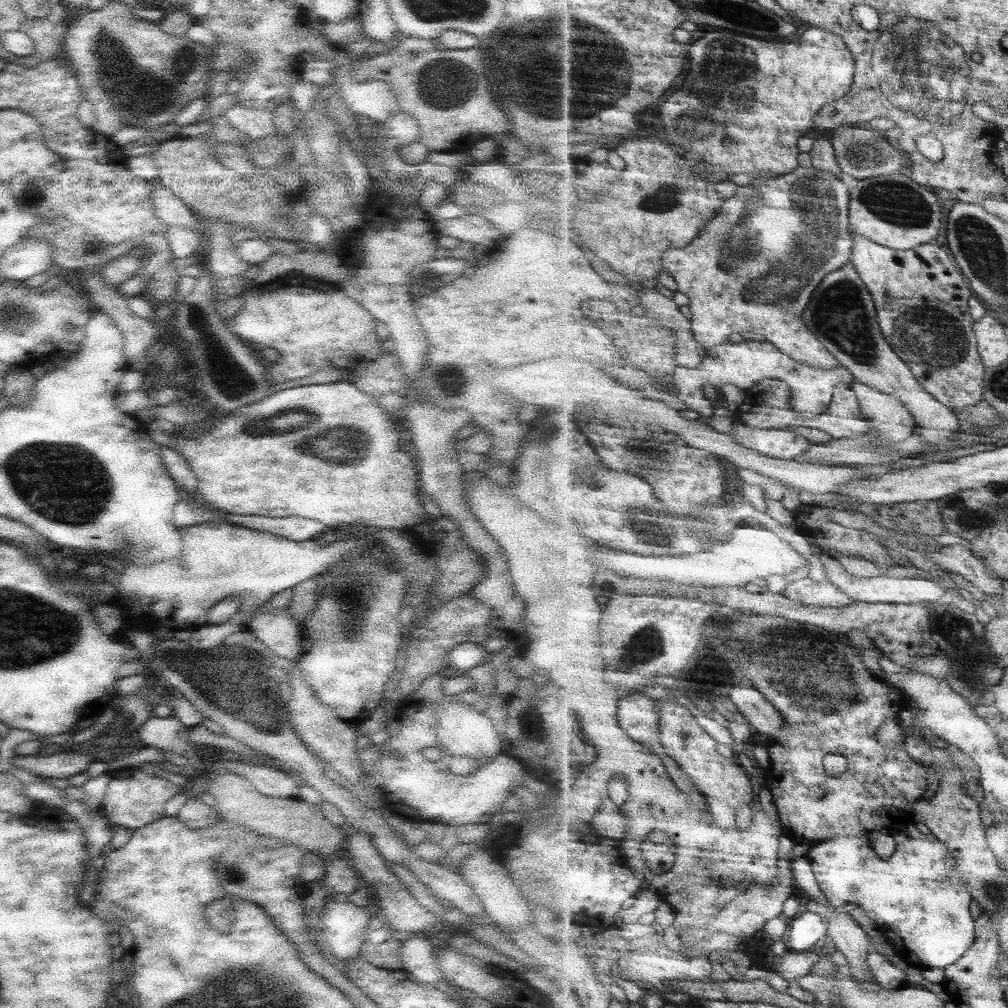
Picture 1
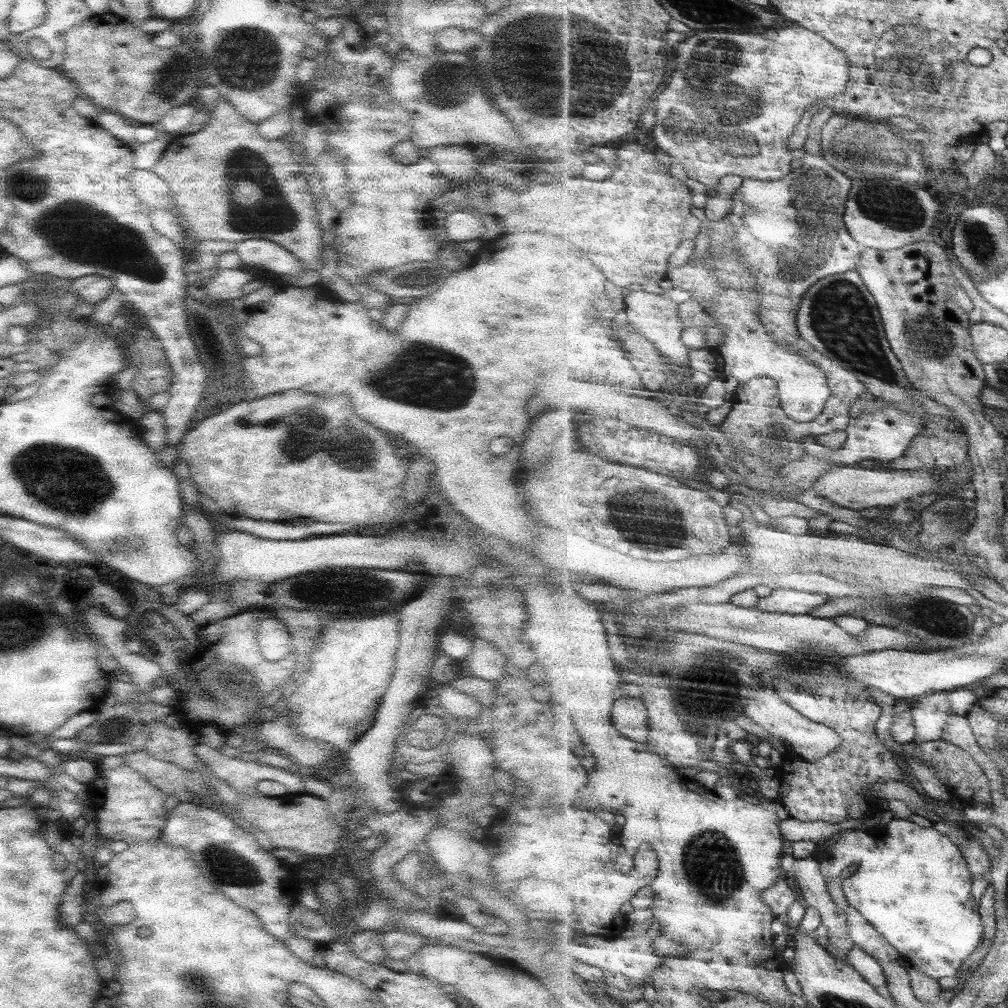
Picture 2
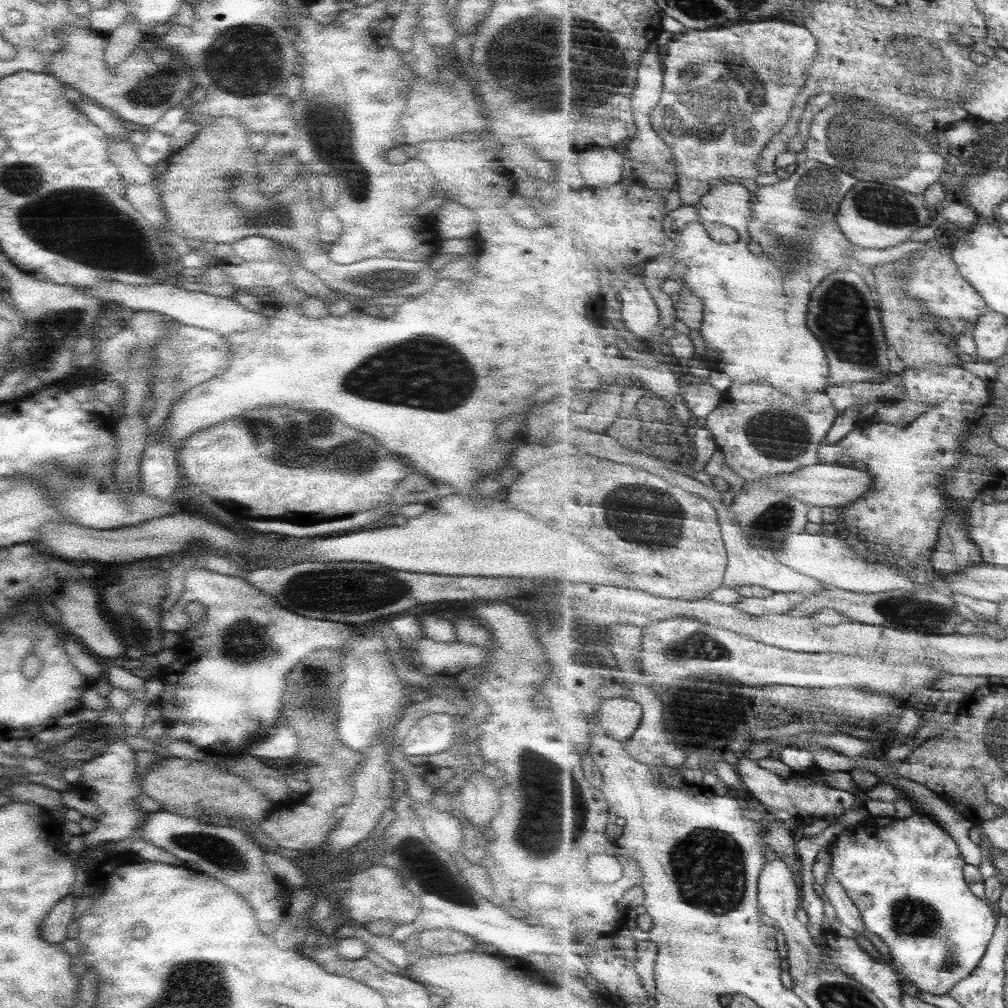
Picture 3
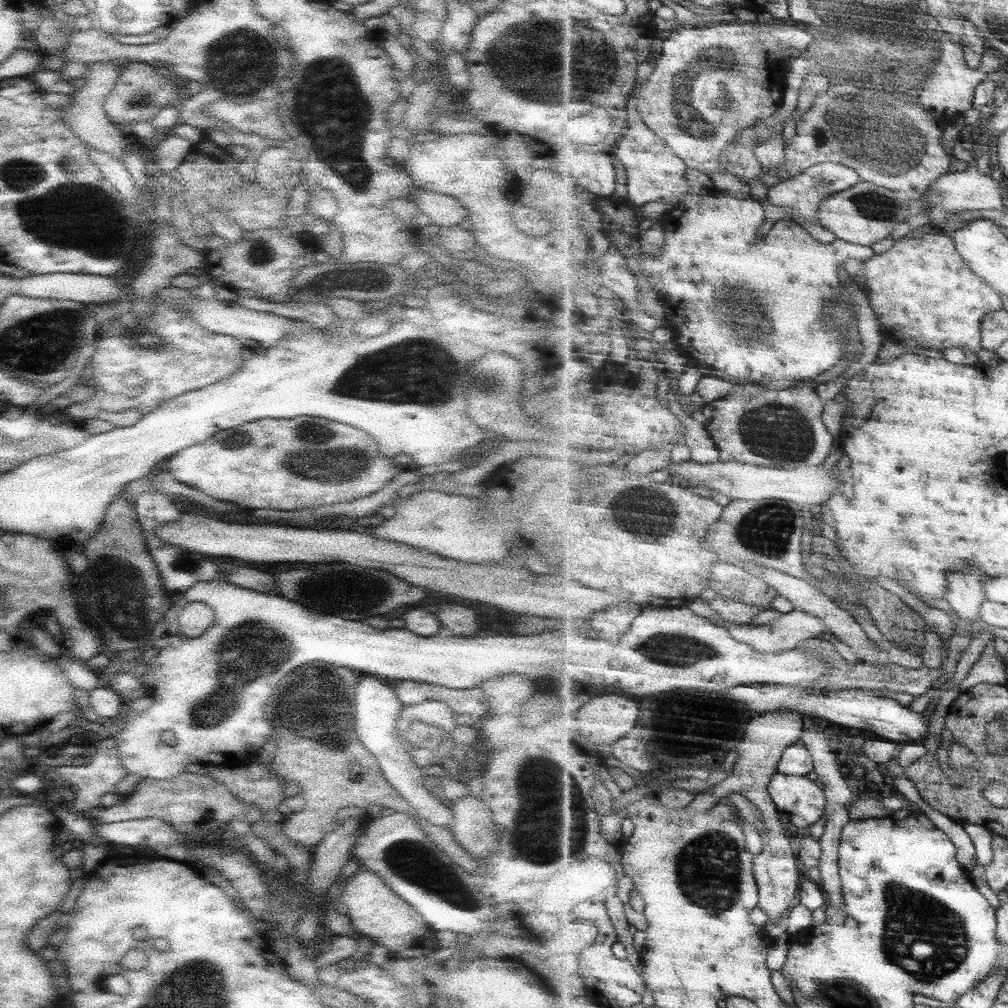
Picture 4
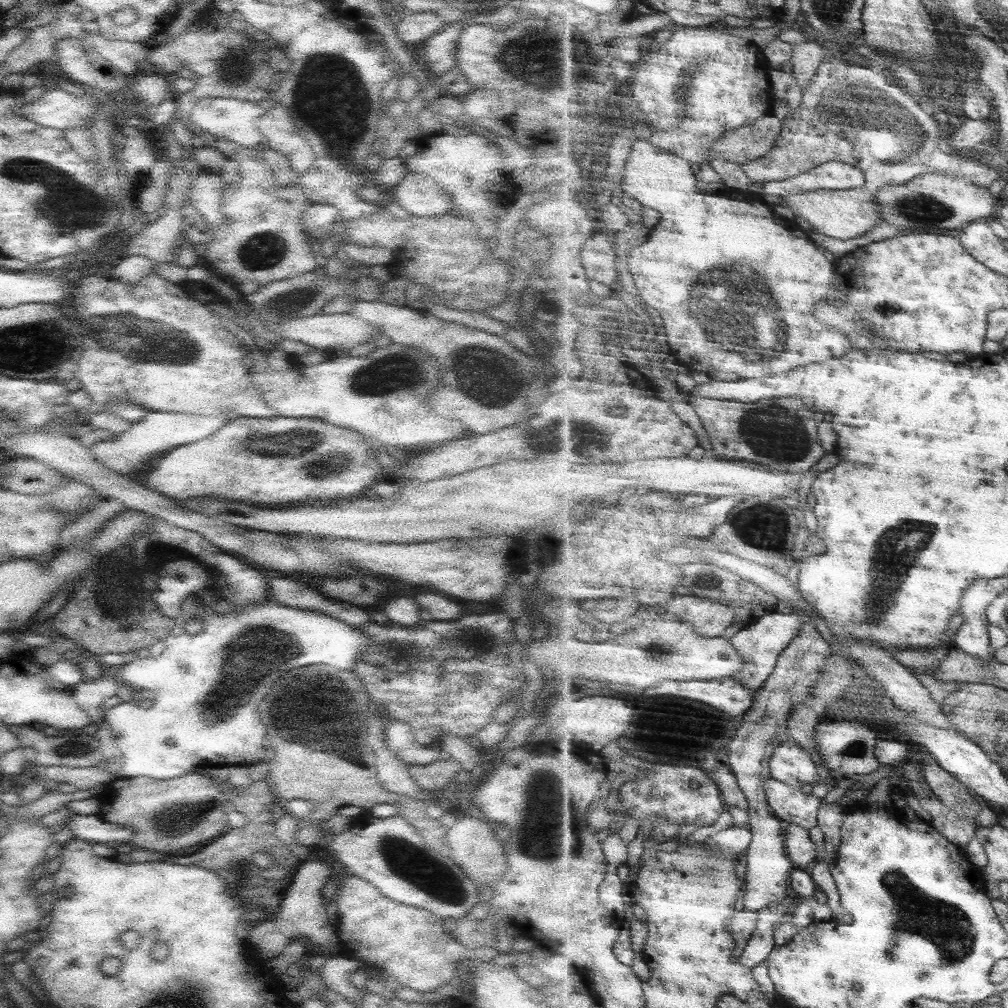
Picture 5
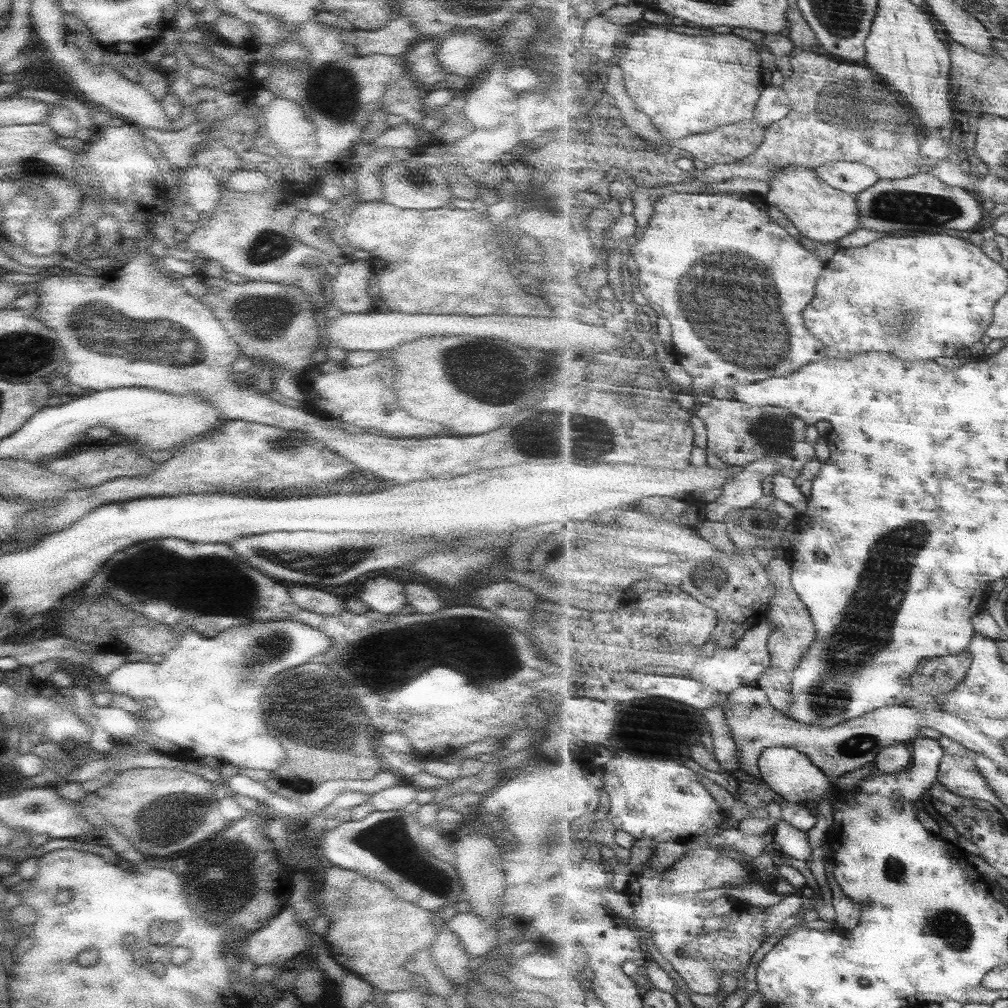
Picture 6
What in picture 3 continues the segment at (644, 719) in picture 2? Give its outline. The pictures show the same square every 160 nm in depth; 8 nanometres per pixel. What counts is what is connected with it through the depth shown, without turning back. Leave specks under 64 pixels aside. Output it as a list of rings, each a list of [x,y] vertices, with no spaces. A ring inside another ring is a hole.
[[[629,695],[617,698],[605,698],[598,706],[596,720],[605,730],[605,735],[623,742],[631,740],[642,724],[642,704],[638,704]]]

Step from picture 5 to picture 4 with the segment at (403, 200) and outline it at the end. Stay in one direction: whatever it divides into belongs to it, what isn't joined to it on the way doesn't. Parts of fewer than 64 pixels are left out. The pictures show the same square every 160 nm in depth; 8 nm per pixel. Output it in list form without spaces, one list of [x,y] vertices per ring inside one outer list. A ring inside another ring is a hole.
[[[415,188],[411,192],[410,200],[417,206],[419,213],[428,216],[429,223],[438,227],[458,225],[467,217],[468,210],[454,196]]]

